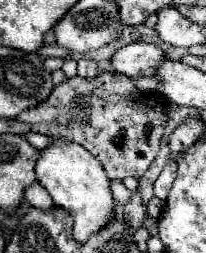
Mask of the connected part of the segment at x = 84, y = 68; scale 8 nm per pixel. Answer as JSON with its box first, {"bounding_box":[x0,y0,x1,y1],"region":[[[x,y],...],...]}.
{"bounding_box":[77,58,97,78],"region":[[[89,58],[77,60],[77,74],[81,78],[93,78],[93,76],[97,76],[97,62],[89,60]]]}

